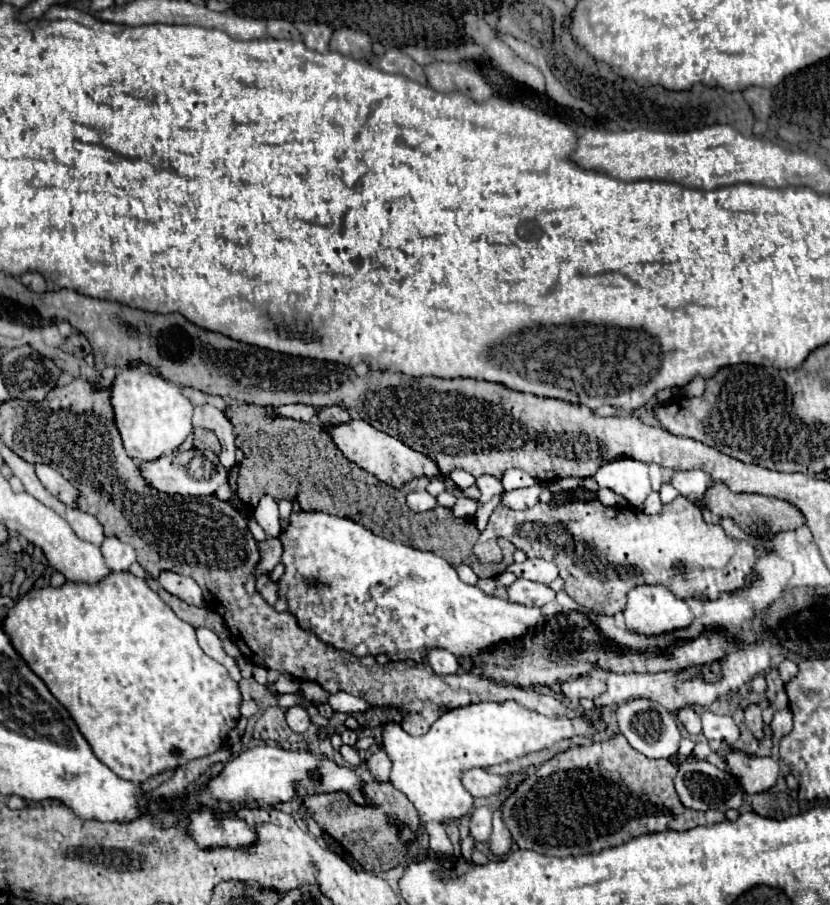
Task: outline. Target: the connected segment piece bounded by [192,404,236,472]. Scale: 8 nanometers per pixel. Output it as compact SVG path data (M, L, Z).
M202 404L202 406L194 406L194 418L192 418L194 426L202 426L202 428L210 428L216 432L220 444L222 444L222 454L220 454L220 462L224 464L224 468L228 468L228 472L236 466L236 458L234 458L234 432L232 432L232 424L226 420L226 416L216 410L210 404Z

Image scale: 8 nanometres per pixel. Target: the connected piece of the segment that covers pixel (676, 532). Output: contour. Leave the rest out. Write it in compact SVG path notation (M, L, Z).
M678 496L674 502L666 504L658 514L648 516L644 512L628 510L628 508L608 508L598 500L592 502L568 502L562 506L550 506L538 502L534 508L516 512L504 508L502 504L492 512L486 530L480 534L474 556L478 562L488 564L496 562L496 538L502 536L510 540L516 548L524 550L528 558L544 558L556 562L560 568L560 576L566 580L564 590L582 606L598 612L598 614L616 614L626 606L626 594L630 588L640 584L664 584L680 598L702 596L716 598L722 592L732 592L742 588L752 580L752 566L758 558L766 556L766 550L760 546L752 546L742 540L732 540L724 534L722 526L706 524L702 518L700 504L692 500L684 500Z

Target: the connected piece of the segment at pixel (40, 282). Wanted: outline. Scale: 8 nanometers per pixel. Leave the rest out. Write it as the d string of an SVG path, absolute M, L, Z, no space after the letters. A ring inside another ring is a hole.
M36 272L22 274L22 276L20 276L20 282L22 282L26 288L30 288L32 292L36 292L36 294L46 292L46 282L44 282L44 278L42 278L40 274L36 274Z

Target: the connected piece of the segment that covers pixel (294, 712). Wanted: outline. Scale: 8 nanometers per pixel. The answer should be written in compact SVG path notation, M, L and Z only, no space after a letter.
M292 706L286 714L286 720L288 720L288 726L296 732L296 734L304 734L306 728L310 726L310 716L308 712L304 712L304 708L300 706Z

